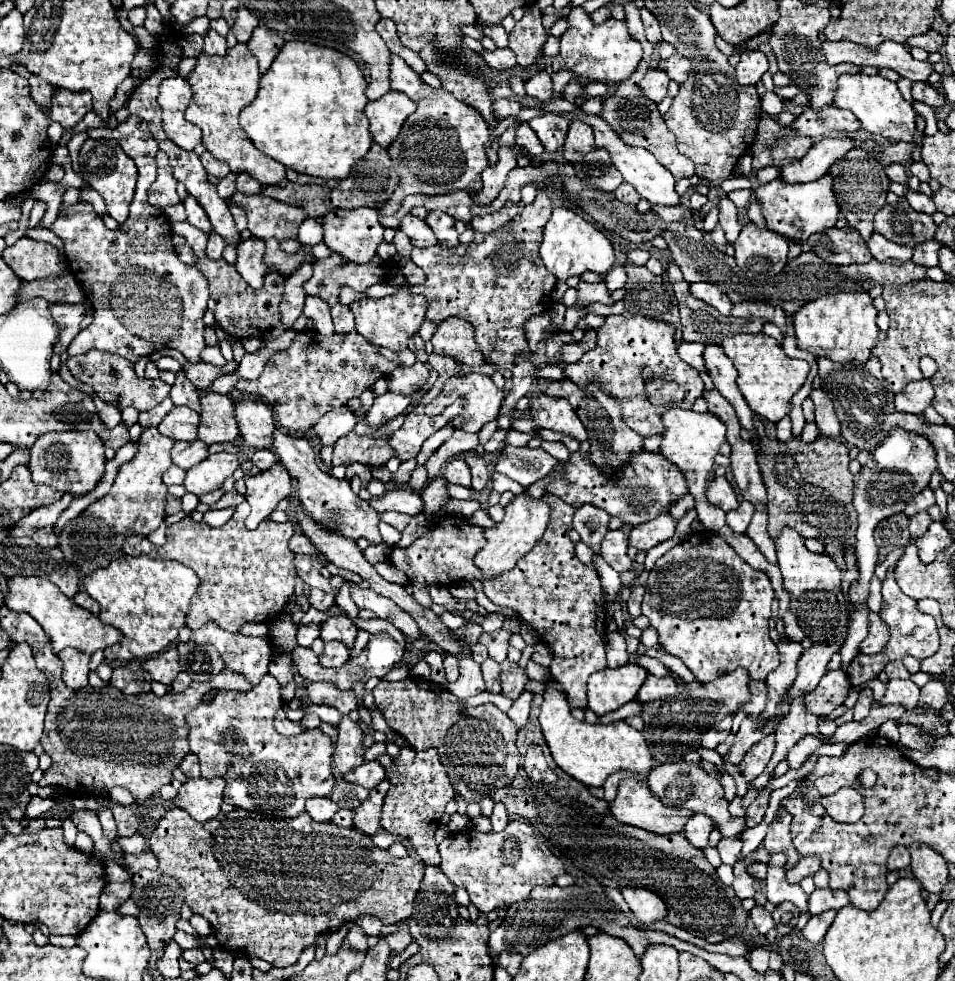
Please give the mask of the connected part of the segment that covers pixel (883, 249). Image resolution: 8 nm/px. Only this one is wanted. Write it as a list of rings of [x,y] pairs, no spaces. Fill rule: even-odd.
[[[872,233],[870,239],[866,241],[870,255],[876,261],[888,261],[888,259],[898,259],[898,261],[910,261],[912,259],[912,249],[906,245],[898,245],[898,243],[890,243],[886,241],[880,233]]]

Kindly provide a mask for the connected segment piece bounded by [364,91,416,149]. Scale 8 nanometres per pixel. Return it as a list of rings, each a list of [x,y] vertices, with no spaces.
[[[390,91],[378,101],[370,101],[364,113],[370,121],[370,135],[374,143],[388,149],[392,141],[398,137],[402,123],[408,119],[414,107],[414,101],[410,101],[410,97],[398,91]]]

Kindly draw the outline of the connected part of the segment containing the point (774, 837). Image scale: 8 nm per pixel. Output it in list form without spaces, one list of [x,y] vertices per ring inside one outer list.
[[[778,809],[780,821],[772,821],[768,825],[768,835],[764,839],[766,851],[770,855],[774,853],[786,853],[788,855],[788,863],[786,869],[792,869],[798,863],[798,851],[792,845],[792,837],[790,837],[790,815],[784,813],[784,809]]]

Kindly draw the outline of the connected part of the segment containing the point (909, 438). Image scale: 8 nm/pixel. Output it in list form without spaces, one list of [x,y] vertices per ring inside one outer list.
[[[892,429],[890,435],[872,451],[870,461],[862,467],[858,475],[854,475],[854,509],[858,509],[858,541],[856,553],[858,553],[858,569],[860,569],[860,581],[854,585],[854,601],[858,601],[858,613],[854,613],[854,621],[850,621],[850,637],[846,639],[846,645],[842,645],[842,671],[848,669],[850,661],[858,655],[858,645],[864,641],[868,633],[868,581],[874,575],[874,567],[878,561],[878,547],[874,541],[874,529],[878,521],[884,517],[890,517],[894,513],[900,513],[908,501],[912,501],[914,495],[924,491],[930,483],[930,475],[936,471],[936,453],[934,447],[926,441],[926,437],[916,433],[906,433],[902,429]]]

